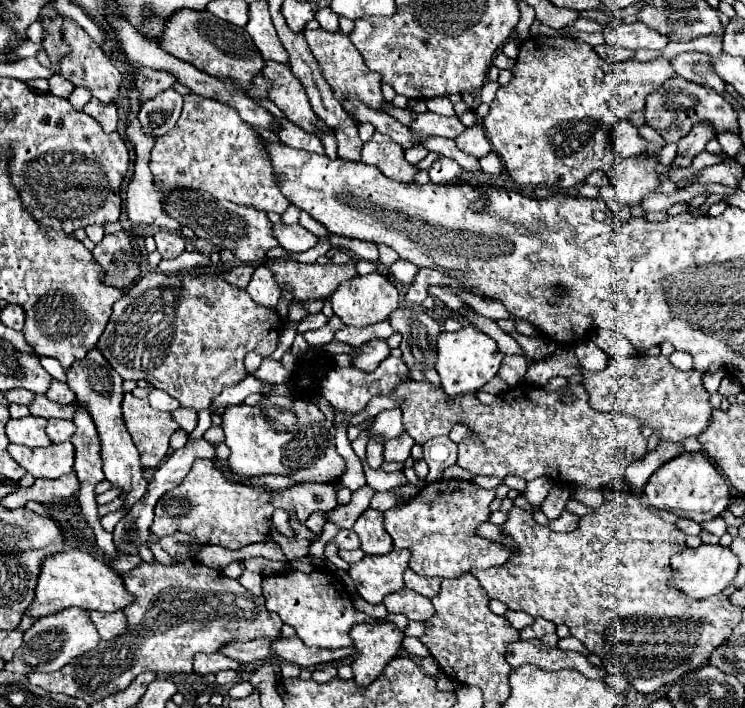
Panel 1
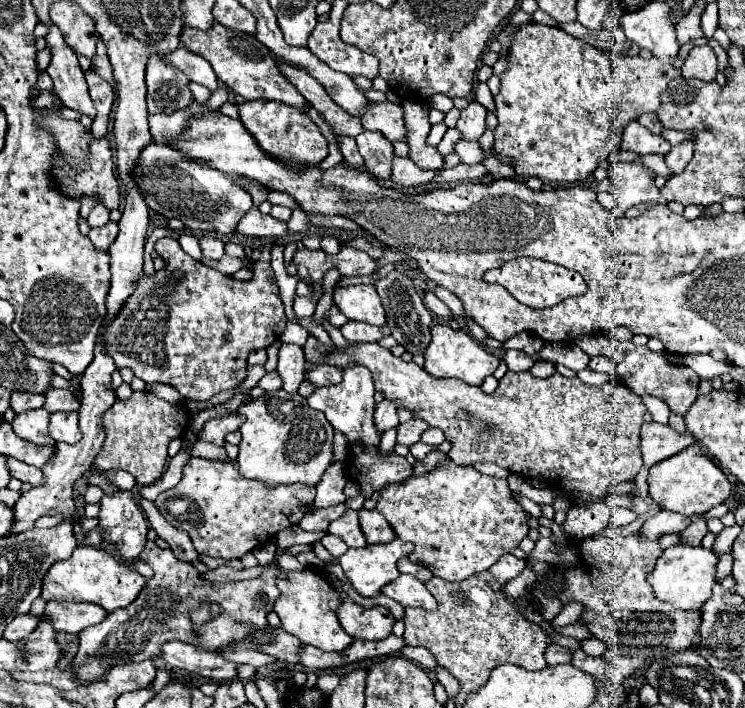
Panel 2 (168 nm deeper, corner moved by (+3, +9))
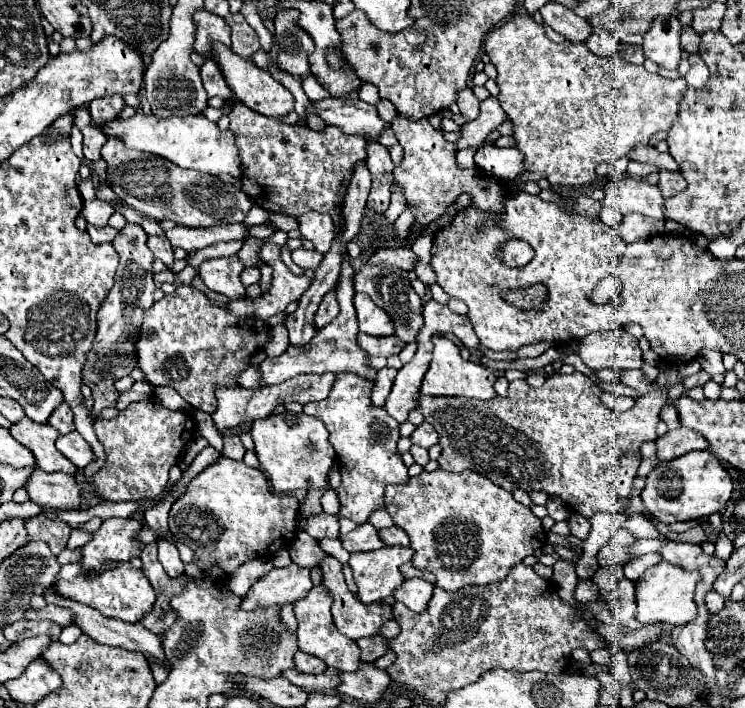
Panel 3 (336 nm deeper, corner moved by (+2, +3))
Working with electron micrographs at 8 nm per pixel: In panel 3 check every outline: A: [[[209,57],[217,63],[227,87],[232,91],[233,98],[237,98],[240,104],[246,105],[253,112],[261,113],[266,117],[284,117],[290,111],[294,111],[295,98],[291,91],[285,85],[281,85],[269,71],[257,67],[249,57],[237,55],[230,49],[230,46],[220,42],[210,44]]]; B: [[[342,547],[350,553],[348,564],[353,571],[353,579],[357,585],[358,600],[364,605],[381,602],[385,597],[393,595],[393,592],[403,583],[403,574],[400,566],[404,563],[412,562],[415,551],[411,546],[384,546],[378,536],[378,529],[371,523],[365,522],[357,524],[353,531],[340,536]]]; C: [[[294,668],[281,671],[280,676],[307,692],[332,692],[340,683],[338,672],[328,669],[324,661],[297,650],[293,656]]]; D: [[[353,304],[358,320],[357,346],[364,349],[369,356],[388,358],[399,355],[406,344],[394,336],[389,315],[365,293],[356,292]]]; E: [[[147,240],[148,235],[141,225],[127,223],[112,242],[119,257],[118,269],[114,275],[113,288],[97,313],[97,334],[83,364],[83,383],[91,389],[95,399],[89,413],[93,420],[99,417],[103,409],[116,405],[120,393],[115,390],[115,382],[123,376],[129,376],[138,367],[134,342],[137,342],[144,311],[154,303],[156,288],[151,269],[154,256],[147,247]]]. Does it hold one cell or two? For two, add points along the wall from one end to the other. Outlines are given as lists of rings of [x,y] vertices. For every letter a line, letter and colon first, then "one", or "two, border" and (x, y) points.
A: one
B: two, border (383, 546), (373, 550), (353, 551), (350, 554)
C: two, border (294, 668), (300, 672), (308, 673), (318, 673), (328, 669)
D: two, border (358, 332), (365, 332), (376, 336), (393, 335)
E: one

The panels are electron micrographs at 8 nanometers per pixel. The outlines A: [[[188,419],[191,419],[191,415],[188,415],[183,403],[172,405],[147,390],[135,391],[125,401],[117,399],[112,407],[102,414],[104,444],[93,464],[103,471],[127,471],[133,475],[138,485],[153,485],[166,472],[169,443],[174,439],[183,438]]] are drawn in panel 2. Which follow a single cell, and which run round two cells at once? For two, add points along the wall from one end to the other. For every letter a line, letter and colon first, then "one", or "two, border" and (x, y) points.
A: one

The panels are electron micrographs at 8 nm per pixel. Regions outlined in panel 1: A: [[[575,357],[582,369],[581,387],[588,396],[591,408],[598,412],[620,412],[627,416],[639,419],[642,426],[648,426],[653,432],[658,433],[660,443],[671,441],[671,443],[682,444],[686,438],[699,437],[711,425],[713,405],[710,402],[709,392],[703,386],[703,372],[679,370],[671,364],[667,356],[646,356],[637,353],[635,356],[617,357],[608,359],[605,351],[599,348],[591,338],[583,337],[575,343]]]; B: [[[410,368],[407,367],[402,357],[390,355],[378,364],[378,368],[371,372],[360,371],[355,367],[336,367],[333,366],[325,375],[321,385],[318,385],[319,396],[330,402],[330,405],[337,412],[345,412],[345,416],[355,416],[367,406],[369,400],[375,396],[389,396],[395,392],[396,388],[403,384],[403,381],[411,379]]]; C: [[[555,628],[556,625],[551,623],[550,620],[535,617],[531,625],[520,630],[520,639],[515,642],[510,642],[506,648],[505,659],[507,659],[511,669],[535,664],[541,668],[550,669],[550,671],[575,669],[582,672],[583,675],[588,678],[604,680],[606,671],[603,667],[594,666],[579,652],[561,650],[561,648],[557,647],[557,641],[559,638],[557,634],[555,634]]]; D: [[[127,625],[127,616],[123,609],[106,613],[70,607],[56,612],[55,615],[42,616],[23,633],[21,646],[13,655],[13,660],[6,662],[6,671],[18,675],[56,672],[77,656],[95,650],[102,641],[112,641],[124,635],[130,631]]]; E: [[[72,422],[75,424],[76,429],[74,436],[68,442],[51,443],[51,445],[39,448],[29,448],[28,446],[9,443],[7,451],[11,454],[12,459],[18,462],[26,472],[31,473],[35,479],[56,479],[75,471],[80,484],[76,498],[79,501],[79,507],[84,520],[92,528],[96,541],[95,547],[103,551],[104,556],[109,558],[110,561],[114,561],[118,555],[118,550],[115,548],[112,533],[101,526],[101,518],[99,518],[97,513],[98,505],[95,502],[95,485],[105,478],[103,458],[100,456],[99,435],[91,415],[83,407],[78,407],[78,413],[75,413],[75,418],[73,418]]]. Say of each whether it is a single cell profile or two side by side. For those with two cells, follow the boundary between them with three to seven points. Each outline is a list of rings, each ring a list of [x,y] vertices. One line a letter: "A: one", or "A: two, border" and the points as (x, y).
A: two, border (608, 359), (606, 366), (602, 369), (582, 369)
B: one
C: two, border (520, 639), (539, 638), (549, 646), (556, 647)
D: two, border (90, 611), (90, 619), (102, 640)
E: two, border (71, 441), (74, 448), (74, 470)

